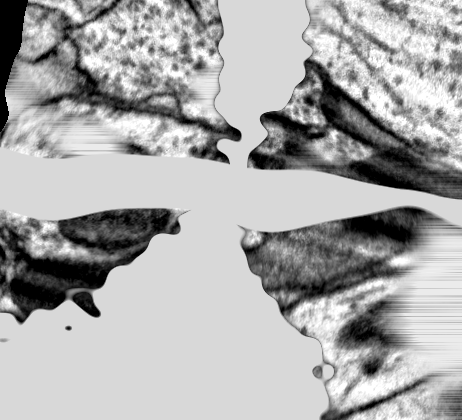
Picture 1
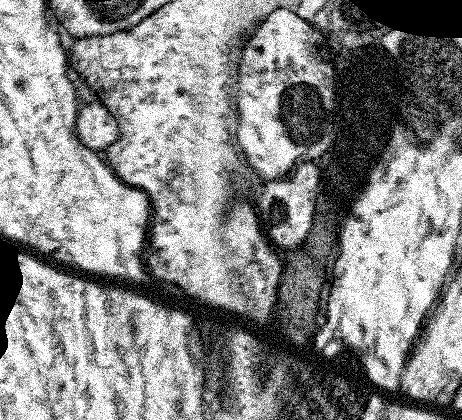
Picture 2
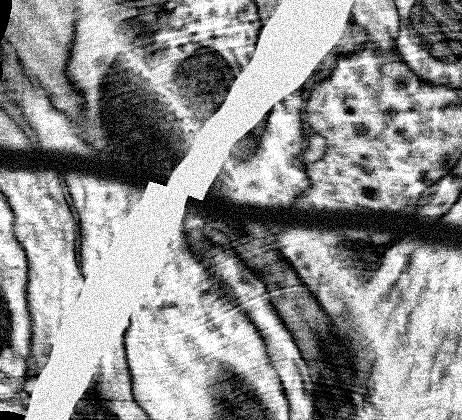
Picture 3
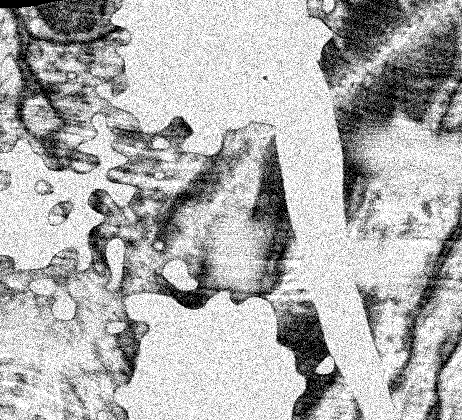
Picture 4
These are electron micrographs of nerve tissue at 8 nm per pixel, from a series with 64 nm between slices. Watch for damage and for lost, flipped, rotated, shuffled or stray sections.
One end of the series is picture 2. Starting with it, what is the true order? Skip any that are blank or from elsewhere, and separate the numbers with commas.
2, 4, 1, 3

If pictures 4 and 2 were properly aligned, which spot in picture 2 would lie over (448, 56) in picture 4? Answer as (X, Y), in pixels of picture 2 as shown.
(457, 92)

